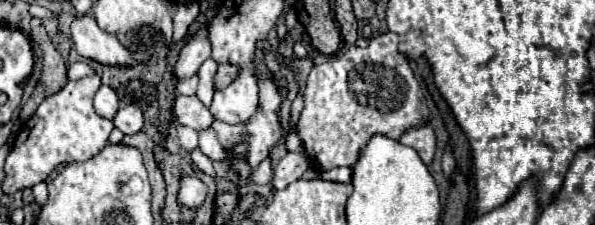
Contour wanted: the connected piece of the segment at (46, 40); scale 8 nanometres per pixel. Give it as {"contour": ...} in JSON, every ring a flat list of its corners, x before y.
{"contour":[[32,19,32,33,30,33,32,41,36,41,42,49,42,75,40,75,40,81,36,83,34,87,34,93,32,97,22,105,20,109,20,119,26,121,34,115,34,111,38,109,38,105,42,103,44,97,60,91,64,87,64,83,68,81,66,79,66,65,64,65,64,59,60,57,60,53,56,51,56,47,52,45,46,29,44,29,44,23,42,19]]}

